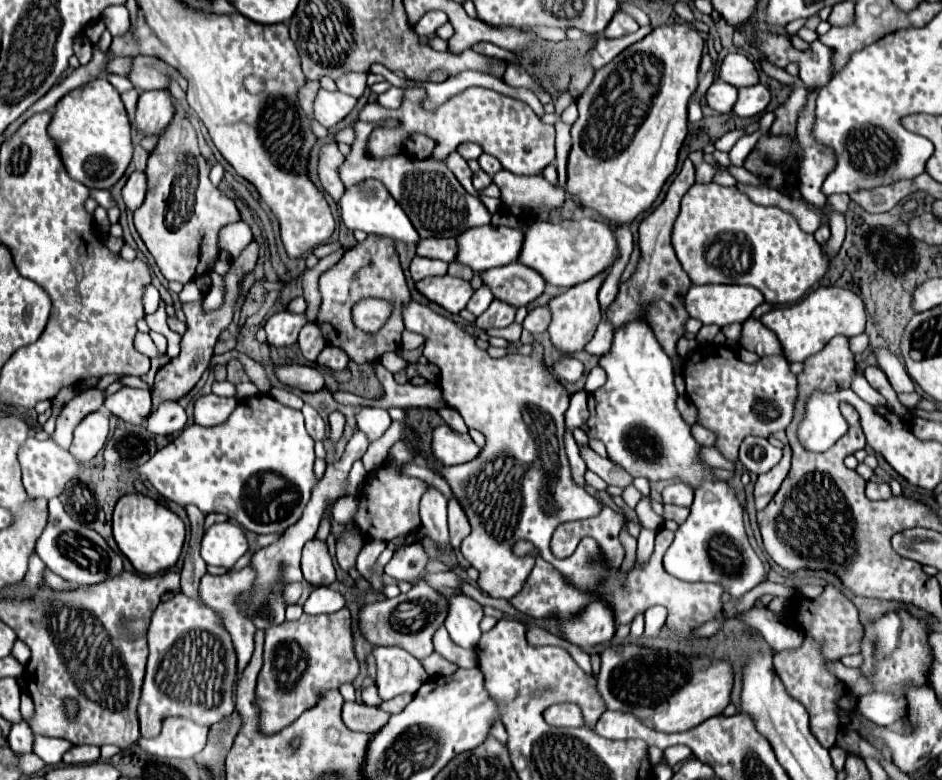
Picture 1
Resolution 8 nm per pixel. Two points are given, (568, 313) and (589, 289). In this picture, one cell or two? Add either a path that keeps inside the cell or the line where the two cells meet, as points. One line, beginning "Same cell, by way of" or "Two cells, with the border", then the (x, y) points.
Same cell, by way of (573, 315)

